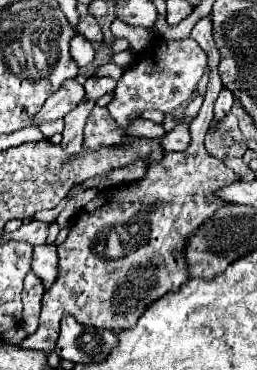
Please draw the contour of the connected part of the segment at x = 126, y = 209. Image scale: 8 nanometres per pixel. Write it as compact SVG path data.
M208 16L200 18L196 22L196 26L192 28L190 36L208 54L208 68L210 68L210 82L208 82L208 92L204 96L204 104L202 104L200 112L190 122L190 146L182 152L166 152L160 162L156 162L148 168L148 172L142 180L100 190L98 196L82 208L82 214L78 214L78 220L74 222L68 238L58 246L58 258L60 258L58 260L58 278L44 292L40 326L34 334L30 334L22 340L24 348L38 348L38 350L44 350L46 354L50 350L54 350L56 340L58 340L58 332L60 332L60 320L66 314L72 314L80 324L108 328L112 332L132 328L148 304L152 304L154 300L158 300L160 296L164 296L168 292L174 292L176 288L180 288L188 280L186 262L182 258L174 256L172 250L182 250L184 240L206 218L210 218L218 206L224 204L220 198L214 196L214 192L218 188L238 180L238 176L230 168L226 168L222 164L222 160L210 156L204 148L204 136L206 136L206 130L214 118L212 106L214 106L214 100L218 98L218 94L222 90L222 82L220 82L218 72L216 72L218 48L214 46L210 18Z

